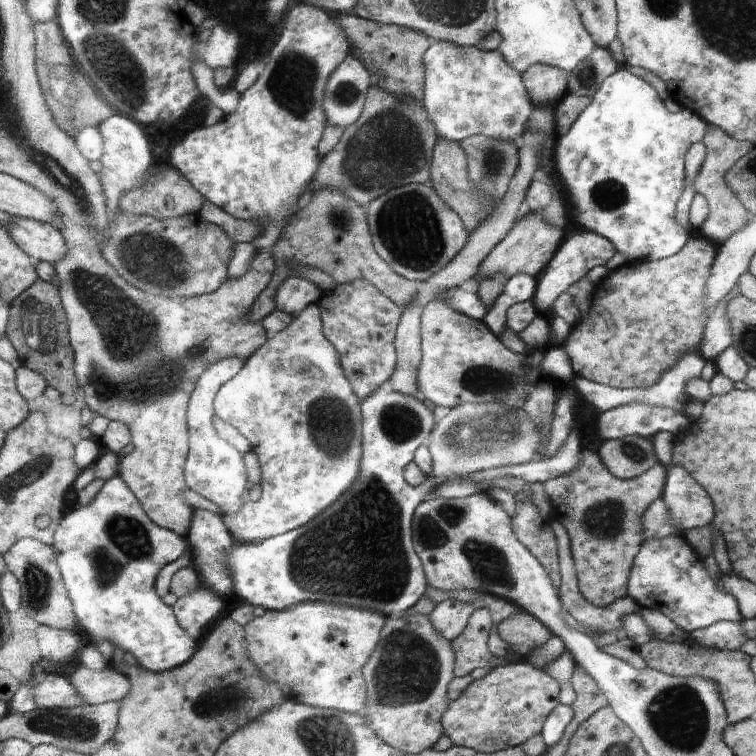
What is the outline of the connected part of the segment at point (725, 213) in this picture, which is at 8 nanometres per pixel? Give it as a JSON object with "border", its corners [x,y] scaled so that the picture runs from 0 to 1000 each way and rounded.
{"border":[[[934,169],[934,179],[930,184],[931,194],[934,196],[934,209],[929,212],[929,222],[923,228],[923,233],[918,235],[918,247],[922,255],[929,257],[934,262],[938,274],[938,286],[929,296],[929,307],[939,319],[950,327],[958,323],[971,307],[981,304],[989,296],[992,282],[987,272],[976,265],[976,259],[966,251],[966,243],[960,243],[960,233],[964,231],[966,222],[981,206],[989,205],[995,198],[995,190],[989,187],[974,185],[966,183],[960,175],[955,175],[952,169]]]}

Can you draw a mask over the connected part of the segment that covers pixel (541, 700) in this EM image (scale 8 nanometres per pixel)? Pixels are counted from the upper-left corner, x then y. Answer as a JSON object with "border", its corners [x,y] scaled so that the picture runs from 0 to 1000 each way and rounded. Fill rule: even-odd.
{"border":[[[689,874],[660,880],[640,897],[627,899],[606,925],[595,927],[585,959],[602,987],[631,995],[685,988],[717,967],[721,954],[741,934],[741,917],[738,902],[722,886]]]}

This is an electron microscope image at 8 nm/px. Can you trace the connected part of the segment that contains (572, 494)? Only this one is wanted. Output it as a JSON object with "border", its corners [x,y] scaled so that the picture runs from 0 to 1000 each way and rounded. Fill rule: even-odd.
{"border":[[[772,593],[767,616],[759,624],[720,638],[721,653],[733,677],[746,677],[738,683],[738,690],[753,706],[765,775],[780,799],[799,804],[831,787],[839,735],[844,734],[852,714],[849,680],[878,655],[882,634],[880,616],[868,614],[853,628],[820,635],[800,619],[794,601]]]}

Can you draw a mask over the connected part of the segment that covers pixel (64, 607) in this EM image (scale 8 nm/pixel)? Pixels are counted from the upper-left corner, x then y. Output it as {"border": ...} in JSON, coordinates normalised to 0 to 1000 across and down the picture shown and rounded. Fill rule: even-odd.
{"border":[[[29,712],[19,720],[17,729],[7,734],[13,754],[26,762],[32,775],[32,804],[34,810],[56,825],[66,825],[74,831],[103,831],[98,796],[93,791],[82,754],[77,746],[77,735],[69,720],[61,720],[53,712]]]}

